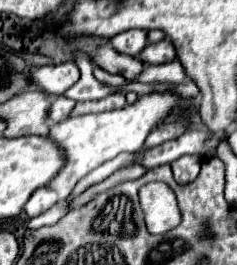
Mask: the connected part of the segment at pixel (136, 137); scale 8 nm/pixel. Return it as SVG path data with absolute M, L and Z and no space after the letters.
M150 92L150 94L140 96L138 102L124 106L122 110L110 110L110 112L100 112L100 114L90 114L90 116L74 116L74 118L66 118L66 120L54 124L50 130L50 138L54 142L58 142L58 146L66 152L66 166L62 168L58 178L54 178L48 186L38 188L30 196L30 200L24 206L26 214L32 218L32 216L46 212L54 204L66 200L70 196L70 192L74 190L76 182L80 178L84 178L88 172L92 172L94 168L112 160L120 152L140 150L144 146L150 130L154 130L154 126L160 126L172 114L174 108L184 108L188 132L204 128L202 120L198 118L198 106L186 106L186 100L182 96L178 96L176 92Z

